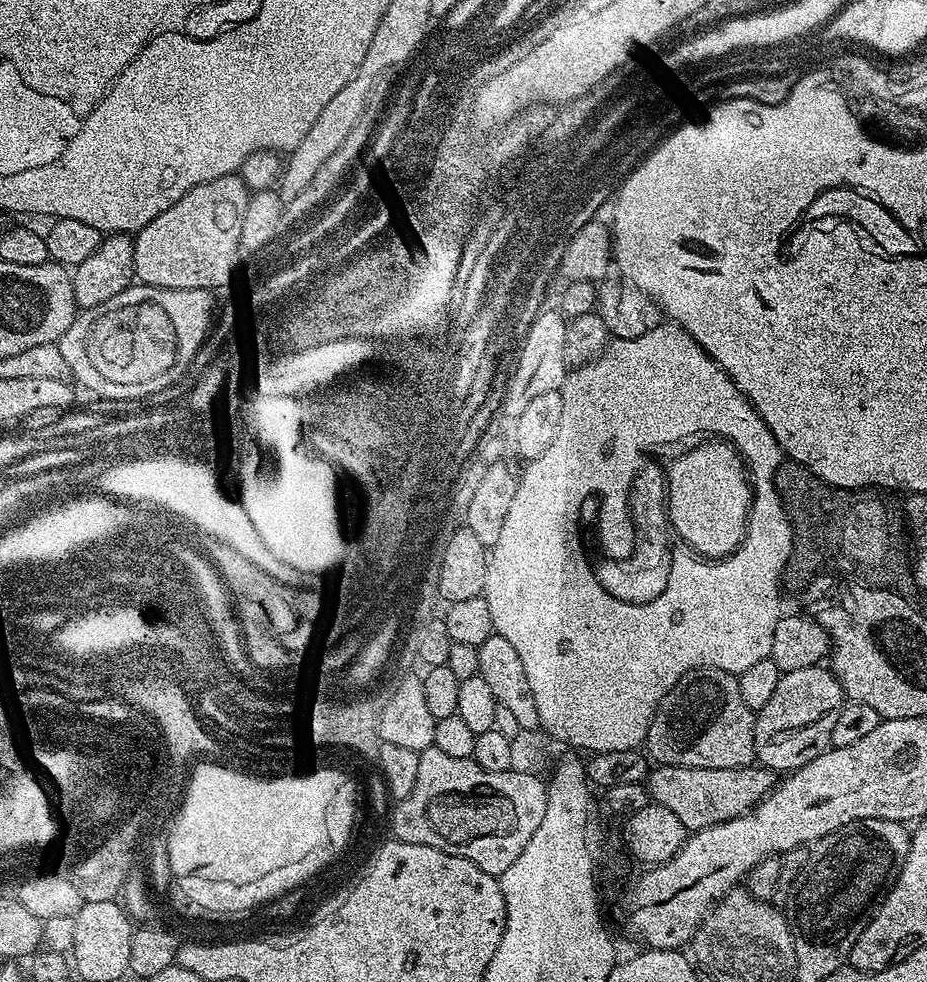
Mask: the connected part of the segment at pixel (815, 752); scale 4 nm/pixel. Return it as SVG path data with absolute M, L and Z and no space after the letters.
M817 666L783 673L766 706L762 706L762 710L754 716L756 760L776 774L795 772L797 768L806 766L806 762L814 762L814 758L828 751L830 730L834 730L838 710L842 710L845 702L842 686L827 667Z

